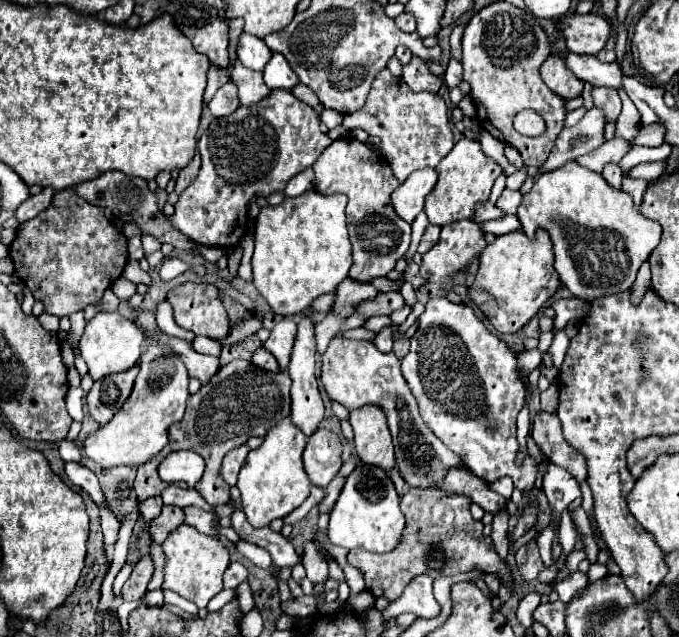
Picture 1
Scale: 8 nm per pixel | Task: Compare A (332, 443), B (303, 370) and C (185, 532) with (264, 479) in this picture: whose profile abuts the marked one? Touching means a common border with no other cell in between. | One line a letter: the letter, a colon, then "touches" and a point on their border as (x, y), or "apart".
A: touches (303, 464)
B: touches (297, 427)
C: apart

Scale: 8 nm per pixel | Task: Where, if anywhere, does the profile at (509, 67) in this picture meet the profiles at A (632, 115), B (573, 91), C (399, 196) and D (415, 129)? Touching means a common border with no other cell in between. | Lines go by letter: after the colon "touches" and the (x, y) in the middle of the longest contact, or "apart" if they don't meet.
A: apart
B: touches (544, 81)
C: apart
D: apart

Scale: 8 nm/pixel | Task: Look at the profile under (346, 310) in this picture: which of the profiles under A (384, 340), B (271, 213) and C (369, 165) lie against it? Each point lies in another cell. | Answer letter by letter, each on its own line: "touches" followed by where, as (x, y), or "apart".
A: apart
B: touches (339, 283)
C: touches (358, 281)

